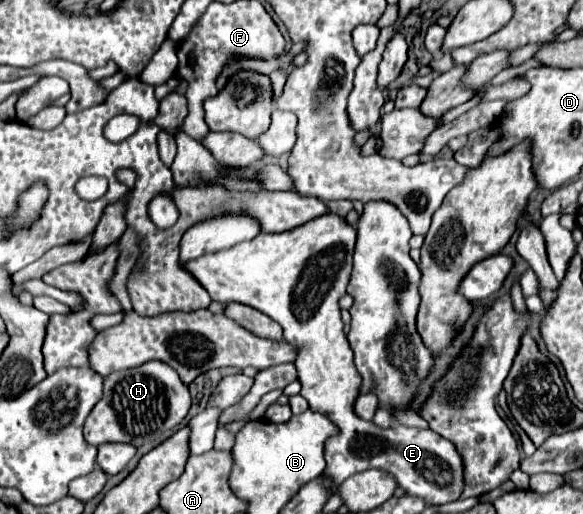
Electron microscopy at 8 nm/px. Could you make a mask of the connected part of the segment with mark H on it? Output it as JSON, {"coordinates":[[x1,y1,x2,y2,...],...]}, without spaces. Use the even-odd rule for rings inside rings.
{"coordinates":[[160,360,146,362,138,368,128,368,114,372,104,378,102,400,94,406,84,424,84,440,100,446,106,442,122,442,140,448,164,432,180,424,190,410,190,392,188,386,176,376,176,370],[116,396,116,410,112,398]]}

